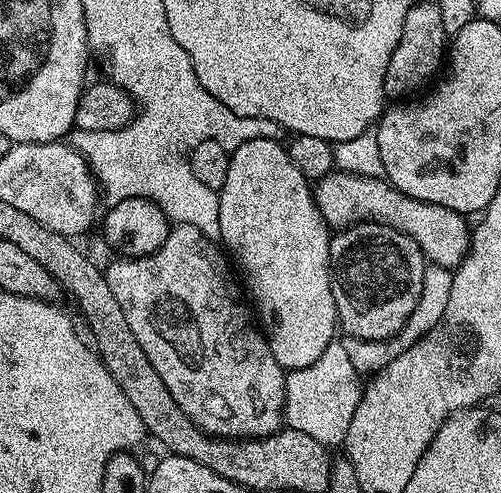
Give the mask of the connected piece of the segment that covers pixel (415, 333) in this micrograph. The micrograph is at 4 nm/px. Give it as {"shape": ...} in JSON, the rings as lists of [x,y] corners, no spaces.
{"shape":[[[434,263],[427,265],[424,272],[424,281],[421,285],[420,299],[417,300],[416,308],[405,321],[404,328],[398,334],[394,334],[384,341],[360,340],[358,337],[347,335],[342,344],[346,353],[358,373],[361,376],[370,376],[381,371],[401,353],[412,348],[413,344],[418,343],[424,336],[433,333],[438,324],[445,319],[448,300],[451,299],[453,271],[449,267],[438,266]]]}

